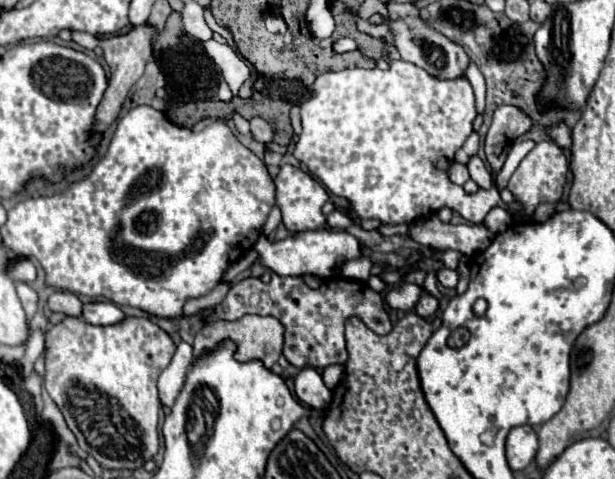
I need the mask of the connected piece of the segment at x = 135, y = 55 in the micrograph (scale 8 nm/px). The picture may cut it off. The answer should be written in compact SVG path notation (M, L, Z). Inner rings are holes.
M141 25L141 27L133 27L127 35L115 35L115 37L109 37L109 39L101 39L97 45L105 51L105 61L109 65L109 85L105 89L105 95L97 107L97 113L95 113L95 125L91 129L91 133L103 133L119 115L121 111L121 105L131 89L131 85L143 75L145 71L145 65L151 57L151 47L153 47L153 35L155 31L149 27L149 25Z

